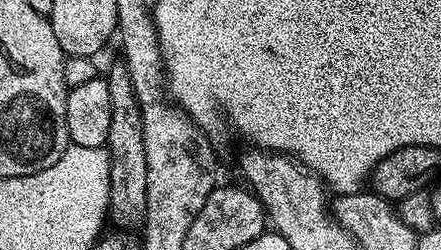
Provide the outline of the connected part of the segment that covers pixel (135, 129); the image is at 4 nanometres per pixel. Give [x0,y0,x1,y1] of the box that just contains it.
[105,61,146,227]

